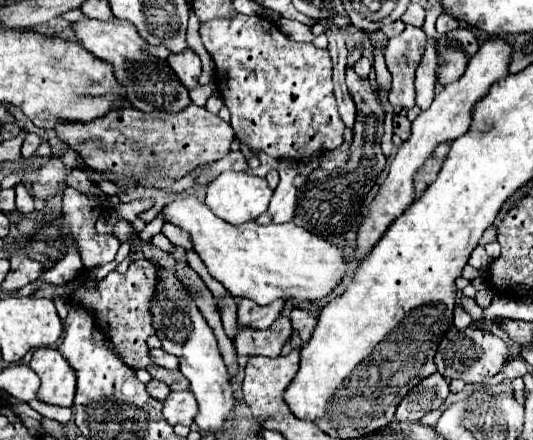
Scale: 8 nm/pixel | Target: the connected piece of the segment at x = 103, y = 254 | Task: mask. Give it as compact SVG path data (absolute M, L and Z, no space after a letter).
M68 187L64 191L64 199L62 199L62 223L60 223L60 233L61 237L70 237L78 251L80 251L80 257L82 257L82 263L86 269L94 269L102 263L110 263L114 257L116 257L116 251L120 247L118 239L112 239L112 235L98 235L96 229L94 229L94 224L98 221L100 217L100 205L96 203L96 200L90 199L84 193Z

